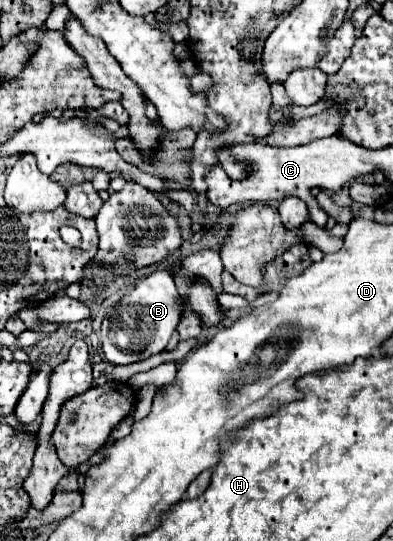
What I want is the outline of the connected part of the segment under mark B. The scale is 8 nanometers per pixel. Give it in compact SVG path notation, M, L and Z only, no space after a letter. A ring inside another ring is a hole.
M154 272L152 276L138 280L134 288L132 298L114 304L102 322L102 352L110 364L132 364L162 352L182 318L182 300L168 272Z

